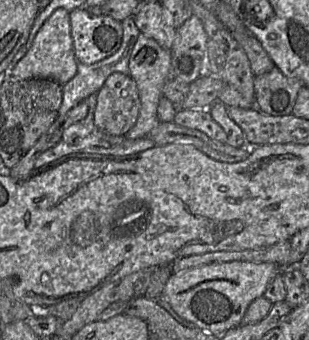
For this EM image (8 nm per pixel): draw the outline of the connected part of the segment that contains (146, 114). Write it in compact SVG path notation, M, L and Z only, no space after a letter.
M140 33L129 55L127 72L136 83L140 98L140 110L136 123L124 135L126 139L146 138L159 124L157 109L160 99L163 97L164 86L170 78L170 65L171 50L164 49L154 39L147 38Z

